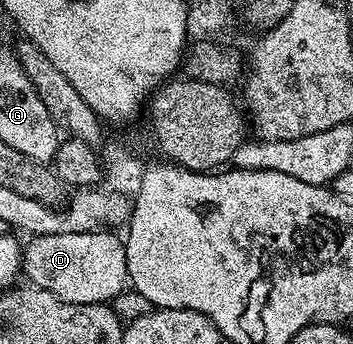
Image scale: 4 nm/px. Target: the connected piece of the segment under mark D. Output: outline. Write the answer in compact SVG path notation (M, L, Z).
M107 229L76 234L38 235L23 247L22 274L33 287L48 290L66 304L109 303L120 296L128 282L127 252L123 237Z

